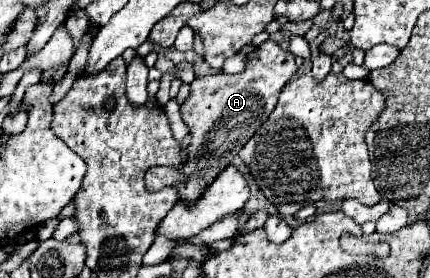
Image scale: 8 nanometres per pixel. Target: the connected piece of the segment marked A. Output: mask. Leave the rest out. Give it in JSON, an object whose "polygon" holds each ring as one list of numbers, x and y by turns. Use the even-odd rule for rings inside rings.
{"polygon":[[265,41,257,45,245,63,245,69,237,75,217,73,207,77,197,77,191,83,191,95,181,105,183,121,191,129,193,141,187,149,187,163,183,173,167,173,167,167,151,167,145,173,145,187,153,193,167,185,179,187,181,201,195,201,203,189,223,171,237,151,255,135,259,125,271,115,277,105,281,89,297,75,295,55,283,51,275,41]]}

